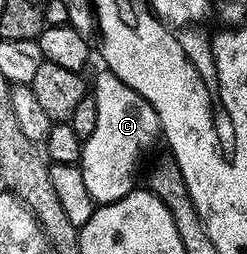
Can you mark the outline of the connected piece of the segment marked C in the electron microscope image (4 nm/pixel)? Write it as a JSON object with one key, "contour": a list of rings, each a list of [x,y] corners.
{"contour":[[[101,70],[97,81],[92,81],[91,95],[95,98],[95,106],[99,106],[101,120],[95,126],[95,134],[91,134],[83,142],[79,167],[83,174],[83,186],[87,186],[87,194],[91,194],[94,205],[110,204],[134,191],[133,179],[137,176],[137,167],[145,156],[145,151],[161,136],[161,123],[155,110],[127,82],[120,80],[115,73]]]}

